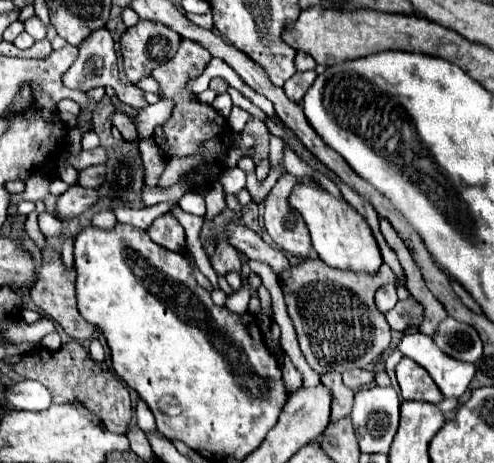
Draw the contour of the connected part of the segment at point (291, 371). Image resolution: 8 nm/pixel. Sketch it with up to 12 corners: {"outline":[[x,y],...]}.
{"outline":[[281,356],[285,388],[301,388],[301,374],[287,356]]}

